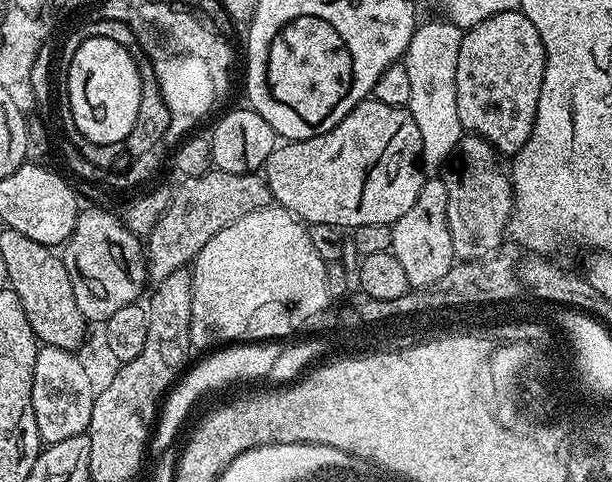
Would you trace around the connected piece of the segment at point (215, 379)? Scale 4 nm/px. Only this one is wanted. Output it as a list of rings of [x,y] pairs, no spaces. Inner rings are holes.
[[[263,340],[255,343],[231,343],[213,349],[210,353],[203,355],[201,357],[203,359],[198,362],[196,360],[171,386],[159,407],[159,414],[155,419],[155,427],[151,431],[148,443],[149,455],[160,456],[171,448],[180,428],[202,396],[230,384],[236,384],[239,380],[262,380],[271,373],[278,378],[276,380],[293,381],[313,365],[312,360],[322,357],[328,350],[328,344],[324,340],[293,342]]]

